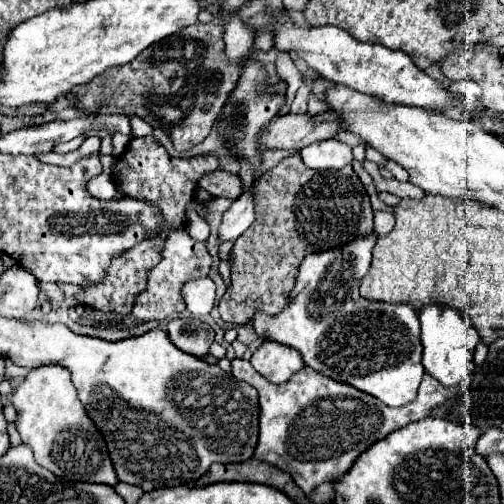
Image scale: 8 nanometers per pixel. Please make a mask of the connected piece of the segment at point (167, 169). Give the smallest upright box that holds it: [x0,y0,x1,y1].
[113,137,217,227]

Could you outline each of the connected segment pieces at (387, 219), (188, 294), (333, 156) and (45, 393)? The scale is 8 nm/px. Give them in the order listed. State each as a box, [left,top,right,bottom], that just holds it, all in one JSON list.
[[375,211,395,235],[183,277,217,317],[299,139,353,169],[13,365,119,485]]

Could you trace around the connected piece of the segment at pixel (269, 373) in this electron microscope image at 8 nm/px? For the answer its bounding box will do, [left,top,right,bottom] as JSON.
[251,341,305,383]

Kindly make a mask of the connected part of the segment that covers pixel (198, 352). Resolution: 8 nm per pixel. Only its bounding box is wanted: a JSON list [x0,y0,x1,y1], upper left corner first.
[167,317,215,357]

